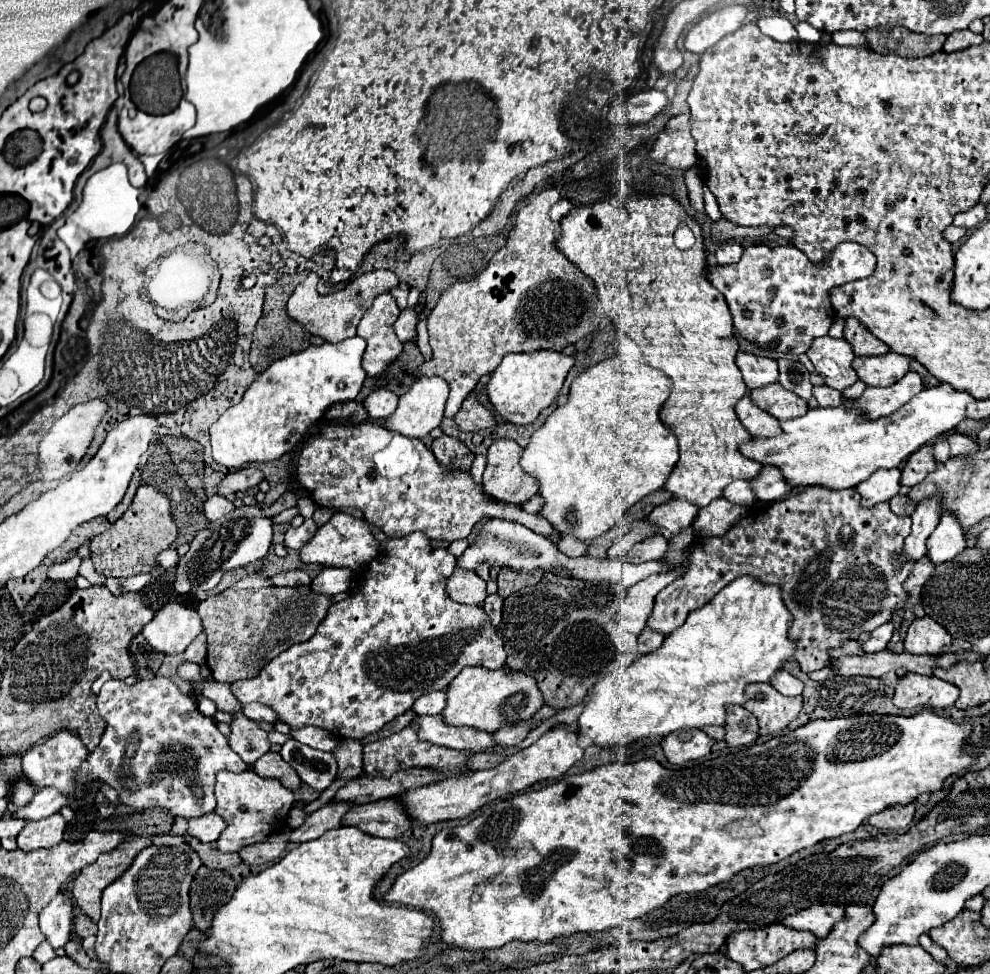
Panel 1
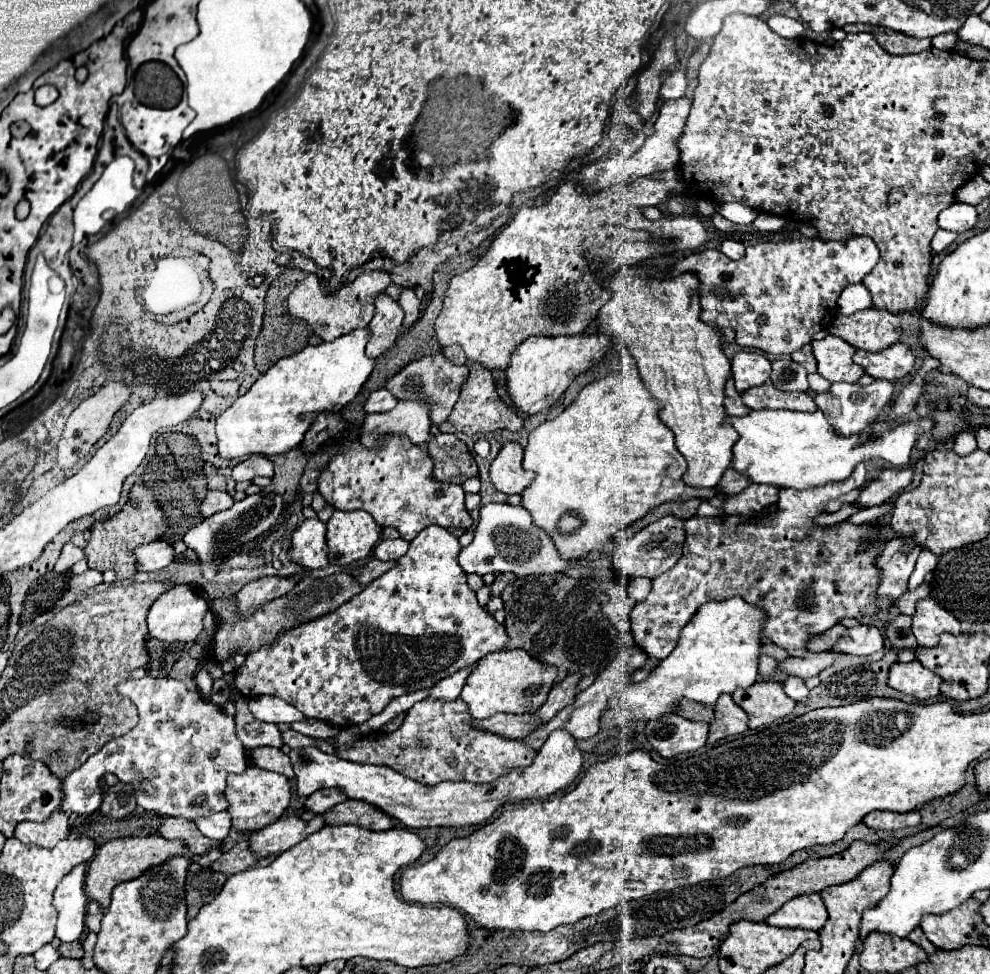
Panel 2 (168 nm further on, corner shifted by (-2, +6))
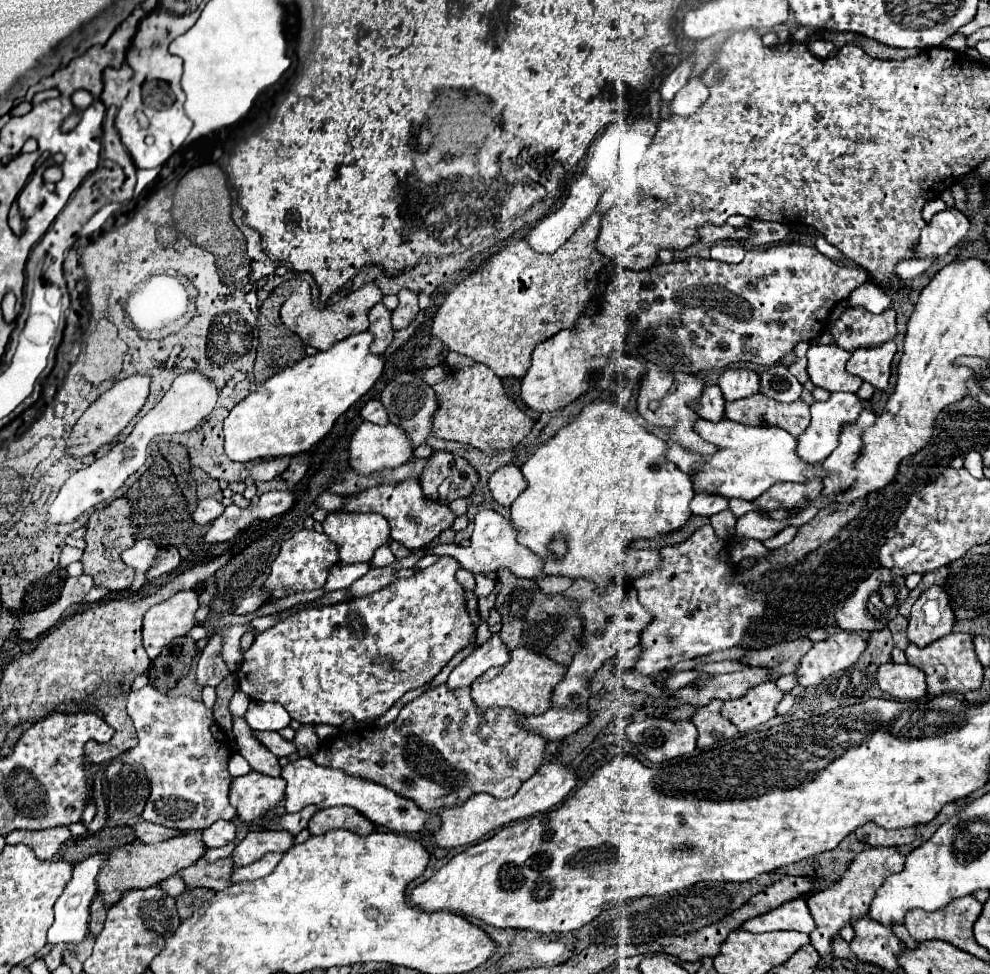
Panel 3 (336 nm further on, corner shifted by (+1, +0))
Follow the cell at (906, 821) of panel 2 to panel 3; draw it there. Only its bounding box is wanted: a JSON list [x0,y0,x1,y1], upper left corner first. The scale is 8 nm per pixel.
[855,822,915,846]

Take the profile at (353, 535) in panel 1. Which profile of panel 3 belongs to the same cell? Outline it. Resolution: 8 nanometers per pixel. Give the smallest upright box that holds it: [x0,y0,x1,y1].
[323,514,389,562]

